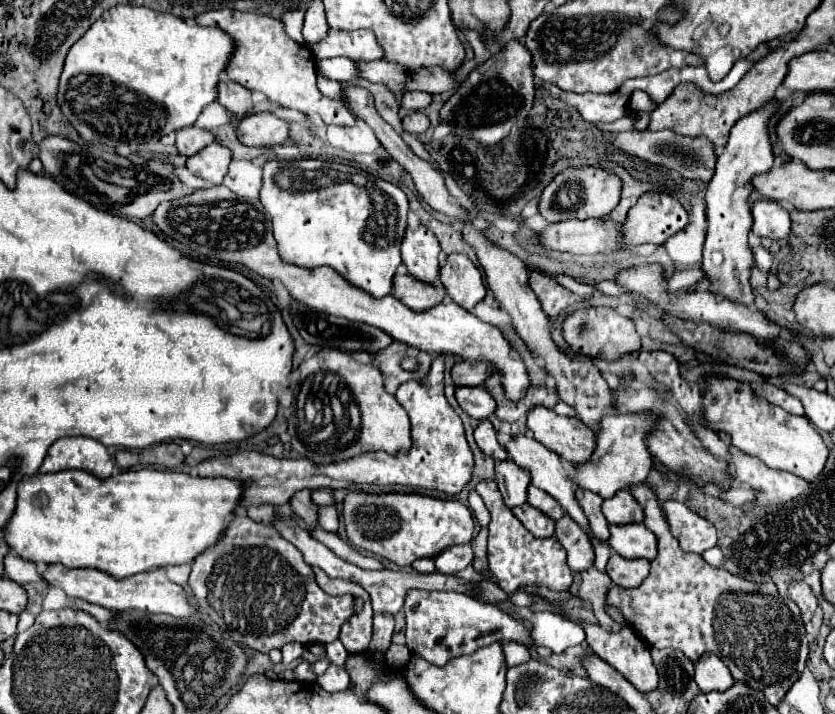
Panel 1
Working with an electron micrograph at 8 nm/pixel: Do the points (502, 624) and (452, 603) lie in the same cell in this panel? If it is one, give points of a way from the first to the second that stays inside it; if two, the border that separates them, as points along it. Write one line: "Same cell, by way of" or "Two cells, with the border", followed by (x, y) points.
Same cell, by way of (477, 613)

